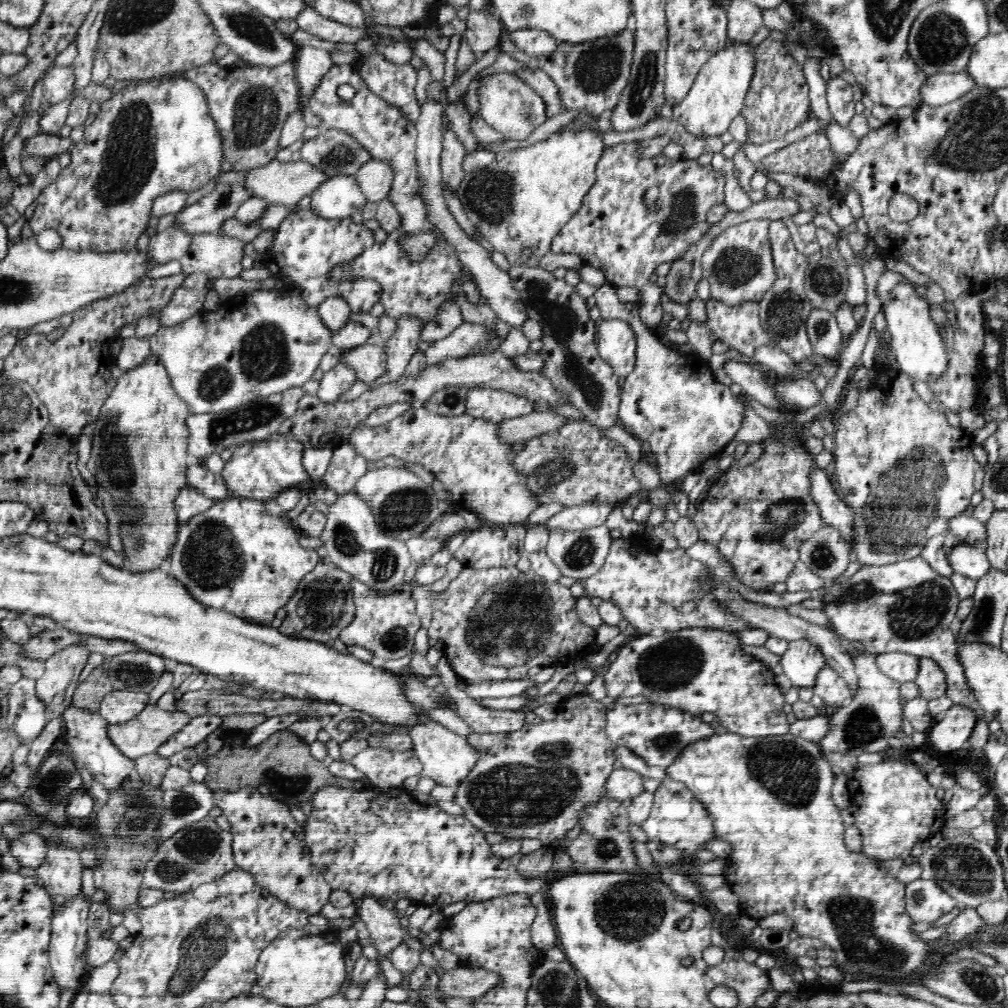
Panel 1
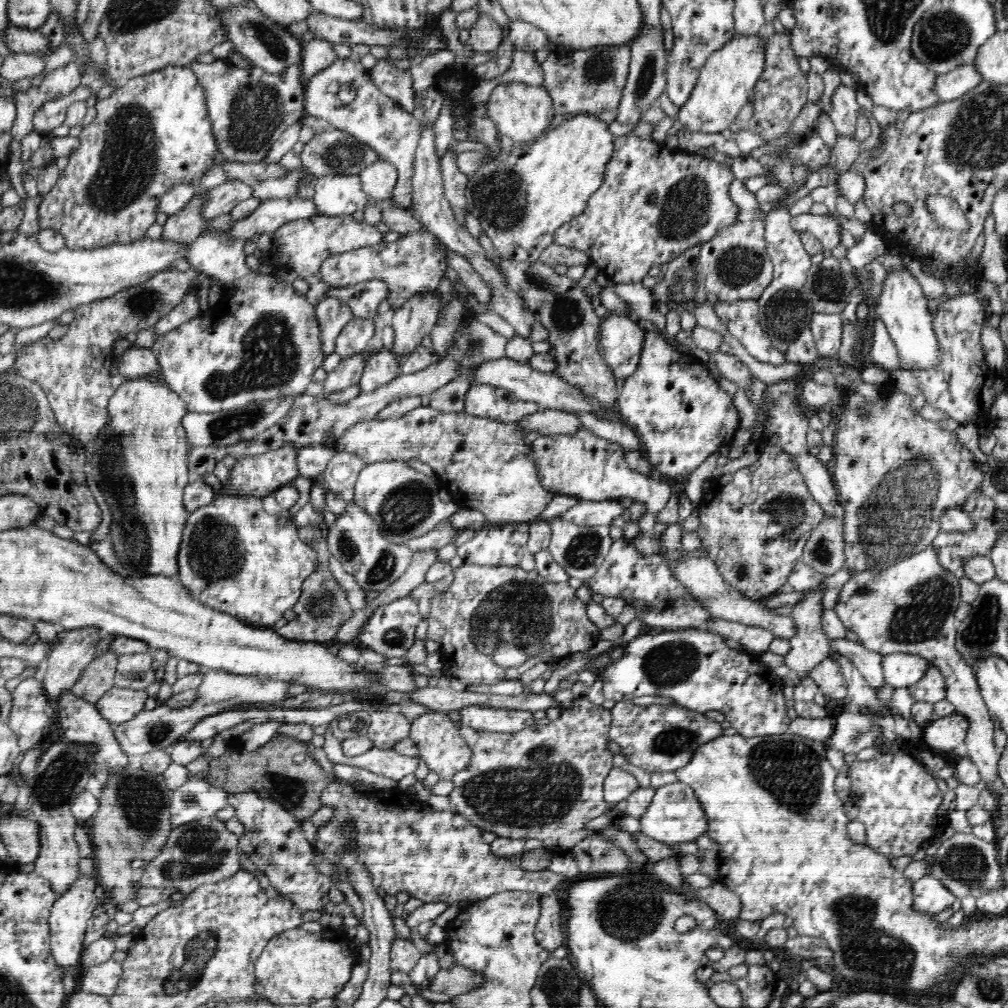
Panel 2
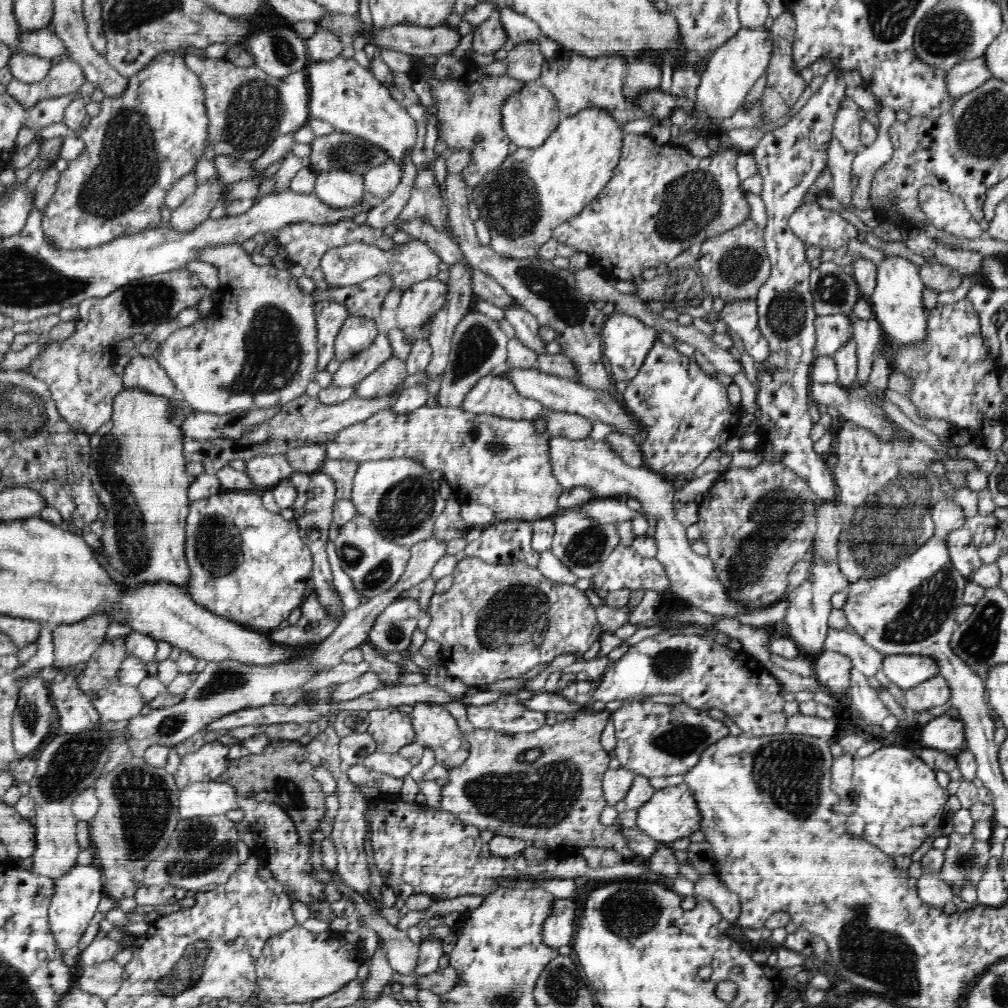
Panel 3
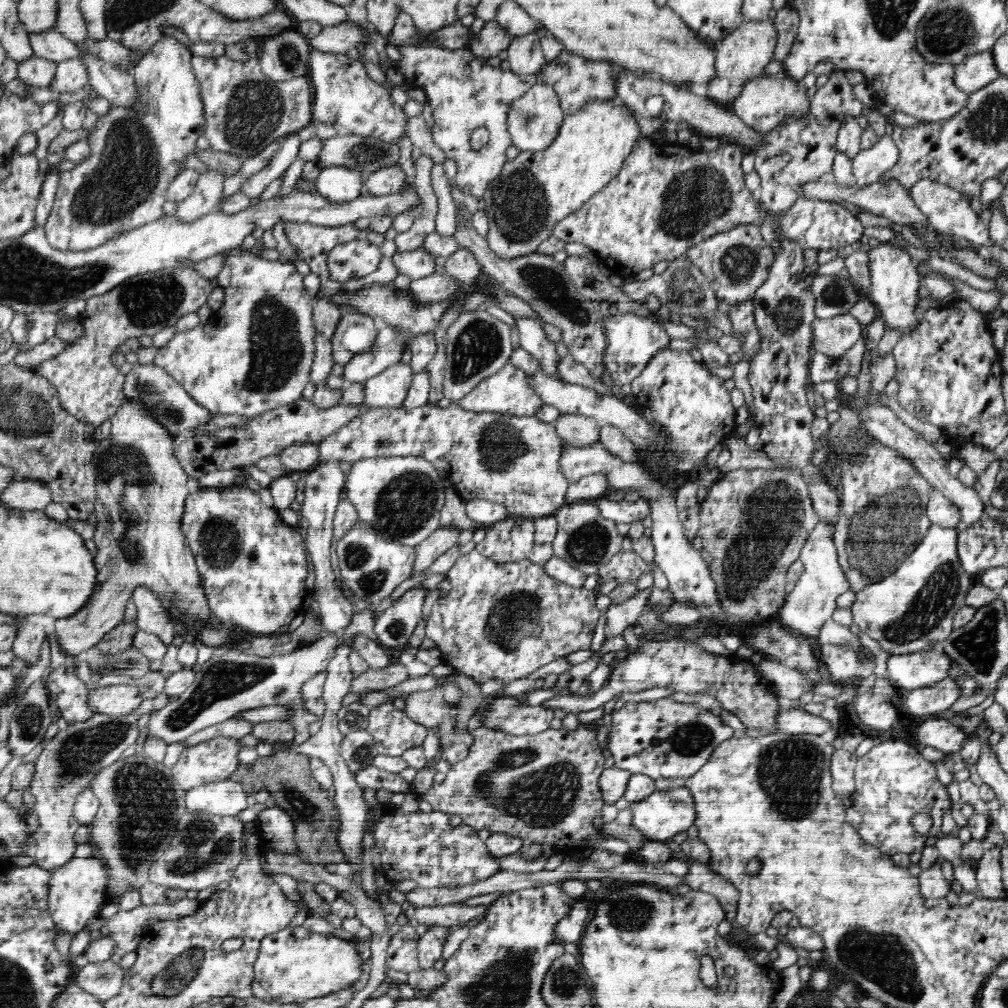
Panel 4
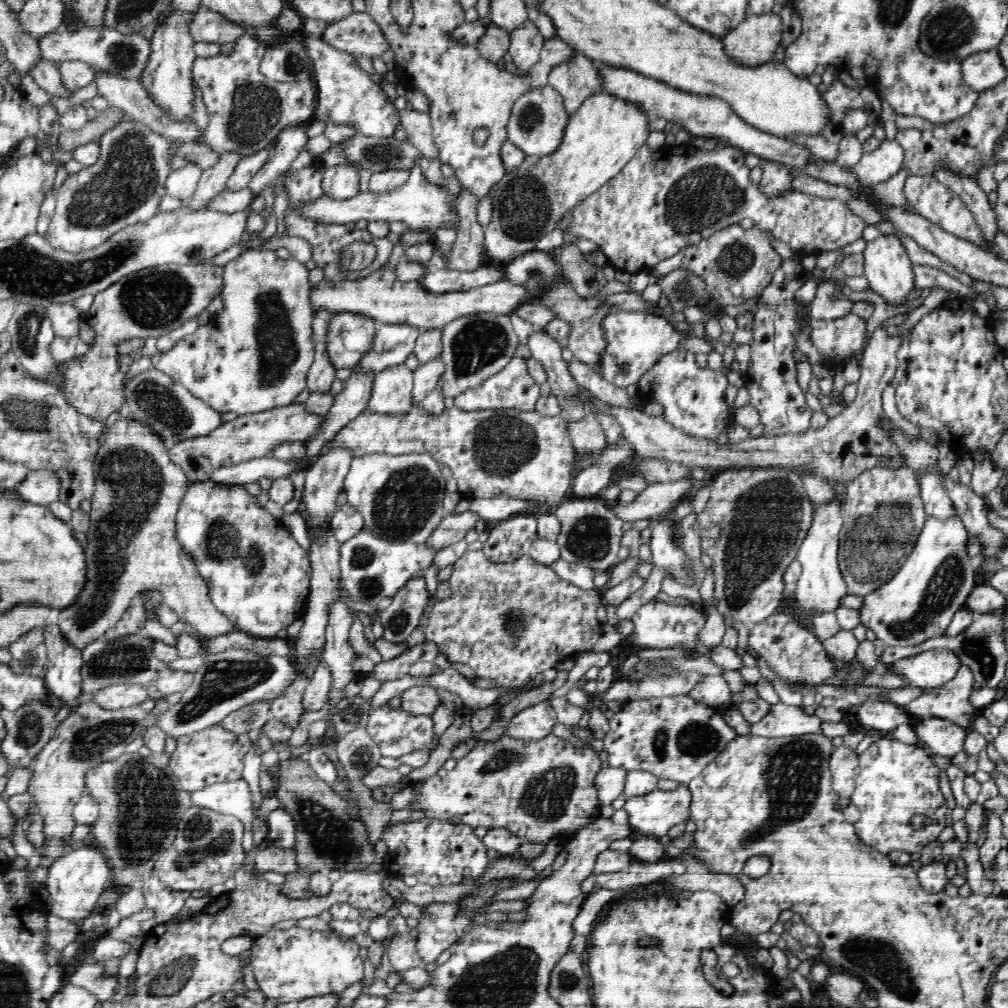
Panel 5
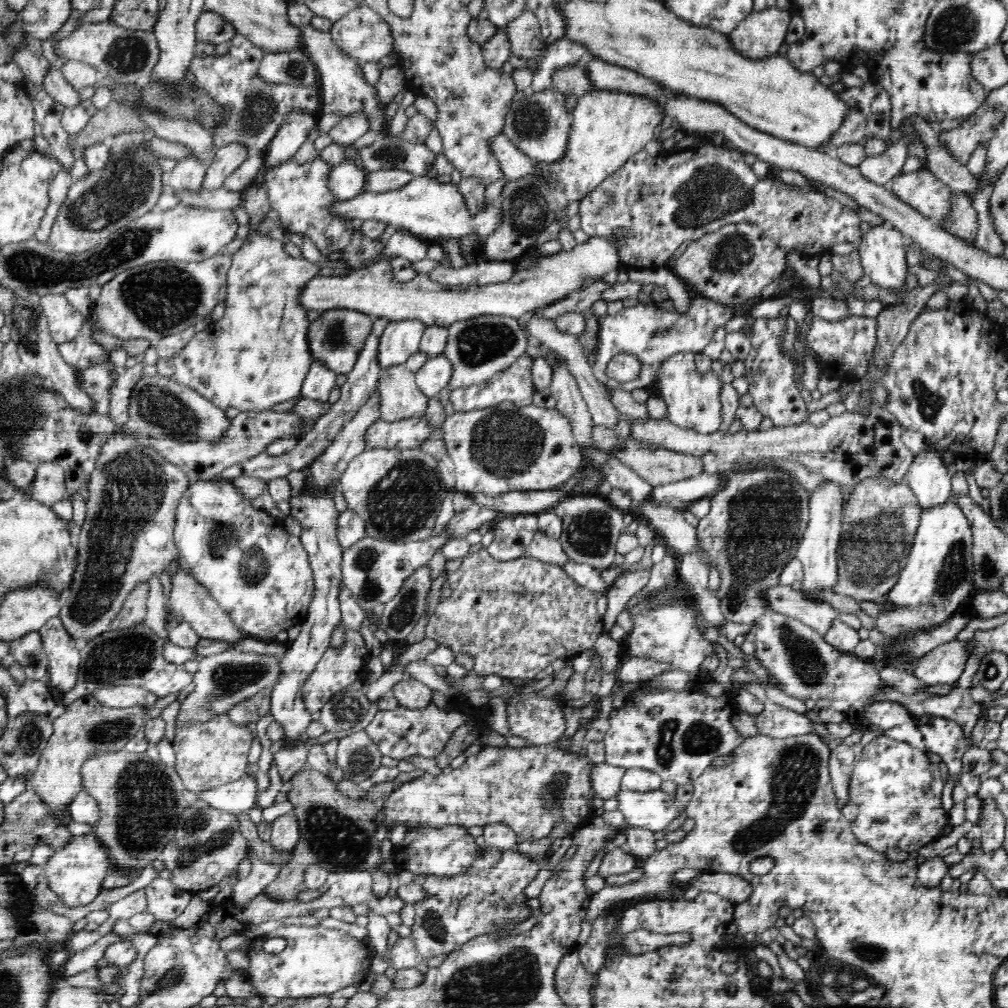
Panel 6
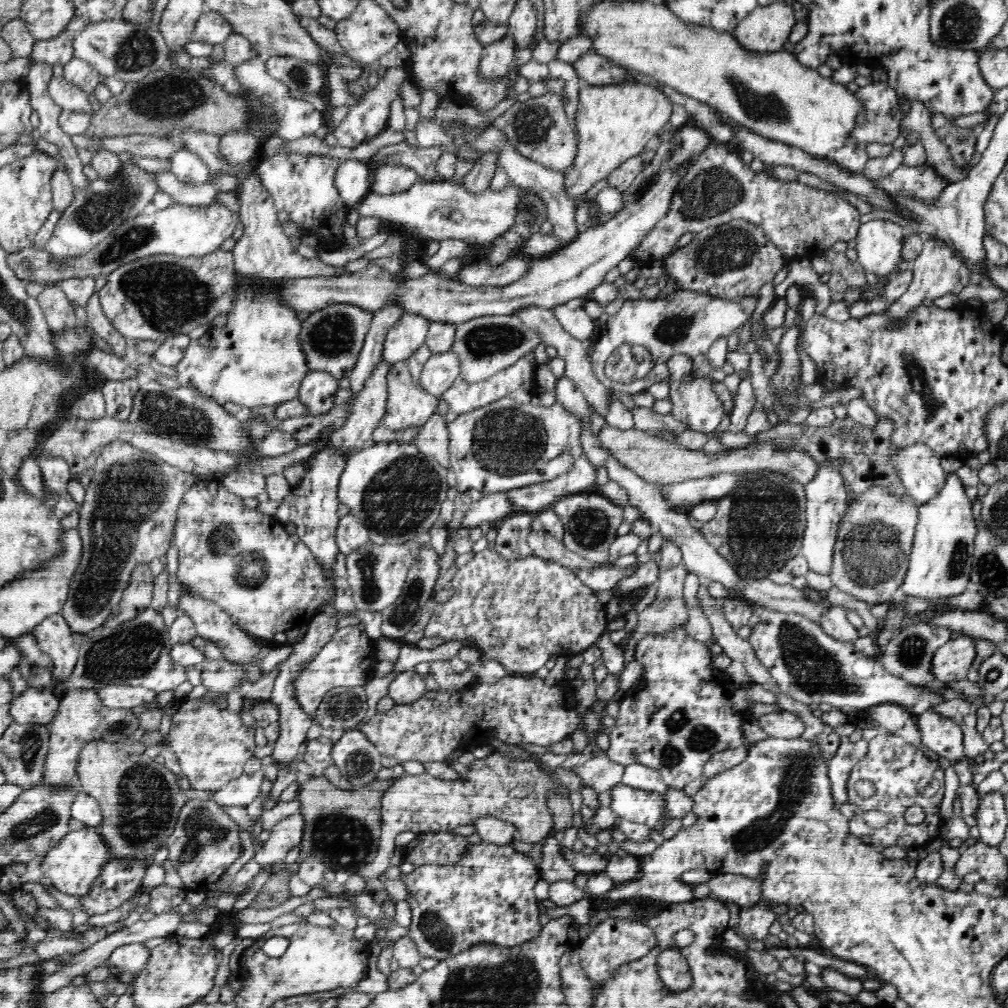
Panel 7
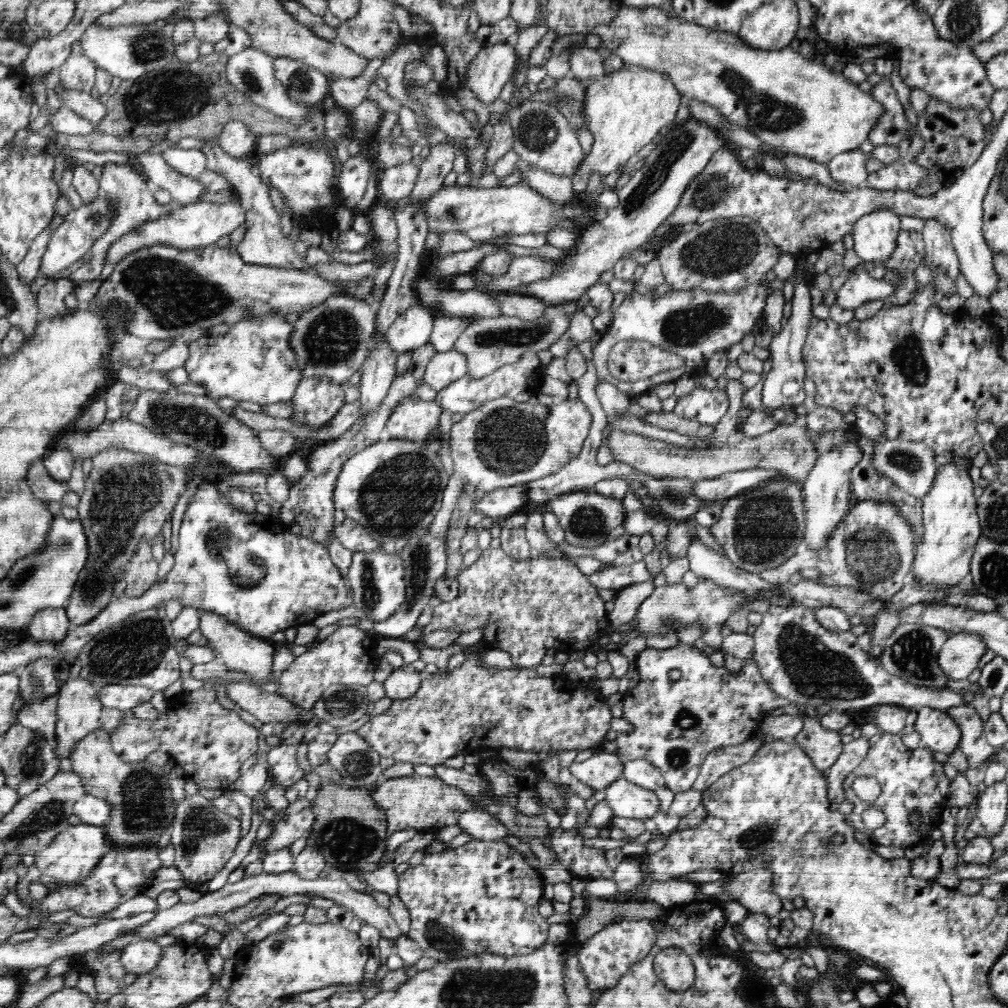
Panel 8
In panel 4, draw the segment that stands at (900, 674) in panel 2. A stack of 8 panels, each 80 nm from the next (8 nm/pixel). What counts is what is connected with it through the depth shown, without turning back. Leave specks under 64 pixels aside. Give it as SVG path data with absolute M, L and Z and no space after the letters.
M942 650L890 655L887 660L889 681L904 693L926 688L948 678L951 662Z

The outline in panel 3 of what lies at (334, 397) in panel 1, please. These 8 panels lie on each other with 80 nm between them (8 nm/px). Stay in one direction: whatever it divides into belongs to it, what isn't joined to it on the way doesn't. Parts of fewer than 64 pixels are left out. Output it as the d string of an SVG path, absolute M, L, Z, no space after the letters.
M379 330L372 345L352 358L341 361L338 370L332 375L332 385L339 388L355 387L366 376L373 373L385 360L394 357L387 330Z

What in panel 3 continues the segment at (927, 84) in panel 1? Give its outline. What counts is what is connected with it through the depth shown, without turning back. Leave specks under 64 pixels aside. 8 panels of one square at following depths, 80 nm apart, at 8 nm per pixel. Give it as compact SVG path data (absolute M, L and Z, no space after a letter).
M984 56L964 60L956 64L946 76L946 91L952 99L958 99L980 88L992 78Z

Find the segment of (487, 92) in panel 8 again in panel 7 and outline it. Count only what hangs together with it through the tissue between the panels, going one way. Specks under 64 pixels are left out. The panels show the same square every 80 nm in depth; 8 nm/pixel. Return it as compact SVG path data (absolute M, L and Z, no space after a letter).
M504 35L500 40L483 46L479 76L483 80L494 80L494 77L508 76L515 56L515 42L510 35Z

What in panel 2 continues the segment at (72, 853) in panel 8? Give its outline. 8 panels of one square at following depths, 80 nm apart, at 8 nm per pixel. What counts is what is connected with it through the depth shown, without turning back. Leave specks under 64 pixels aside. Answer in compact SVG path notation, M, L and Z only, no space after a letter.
M82 874L76 878L76 882L60 894L54 901L48 918L49 931L51 936L51 951L58 966L61 968L70 968L70 966L81 966L80 956L84 948L84 935L86 924L92 918L92 911L98 904L94 888L98 885L98 878L95 874L93 879L88 879Z

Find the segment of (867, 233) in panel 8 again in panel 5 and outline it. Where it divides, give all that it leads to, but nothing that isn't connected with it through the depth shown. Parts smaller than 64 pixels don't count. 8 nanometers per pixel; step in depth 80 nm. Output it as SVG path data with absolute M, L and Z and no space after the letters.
M883 234L873 241L866 242L863 250L864 272L869 280L869 288L876 292L886 304L902 306L906 304L906 296L912 292L914 286L914 271L912 262L906 253L906 249L896 235Z

